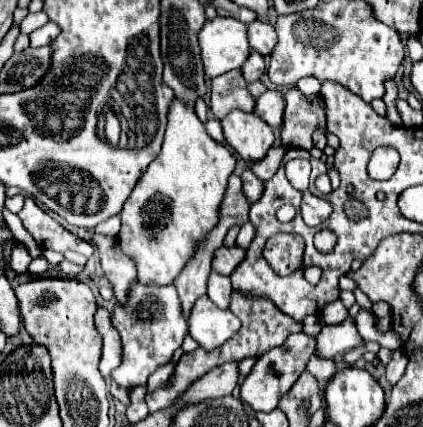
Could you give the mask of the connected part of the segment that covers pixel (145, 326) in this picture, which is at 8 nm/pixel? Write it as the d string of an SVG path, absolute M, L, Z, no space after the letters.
M135 282L129 288L127 302L115 304L111 312L111 324L121 334L123 342L123 360L119 368L111 372L111 380L123 388L127 386L145 386L147 378L159 368L171 362L173 352L183 344L187 336L187 320L181 310L181 302L173 284L141 284Z

